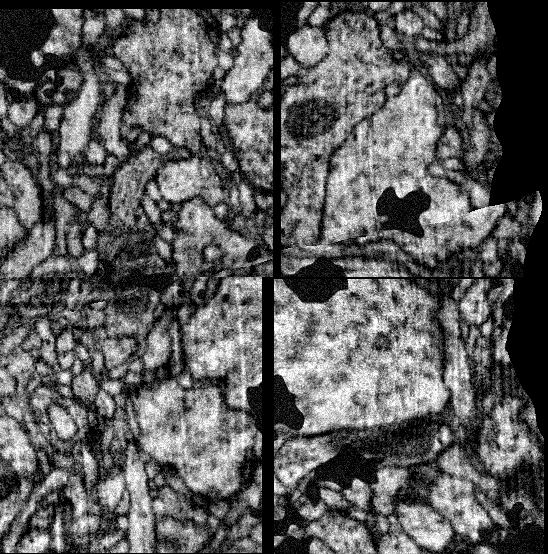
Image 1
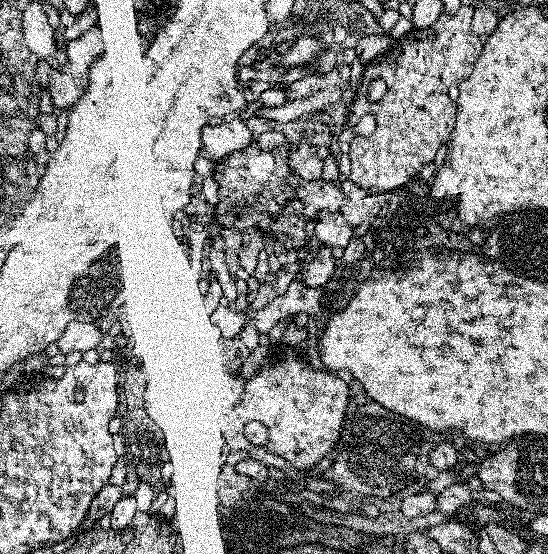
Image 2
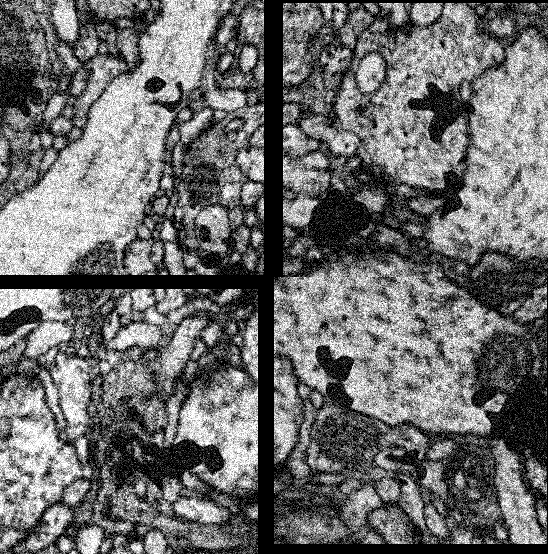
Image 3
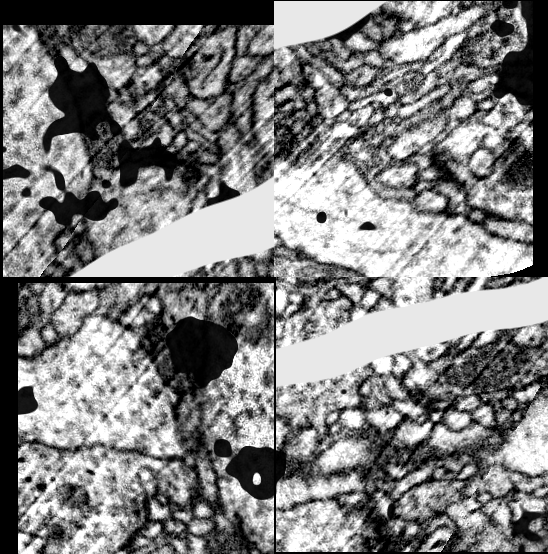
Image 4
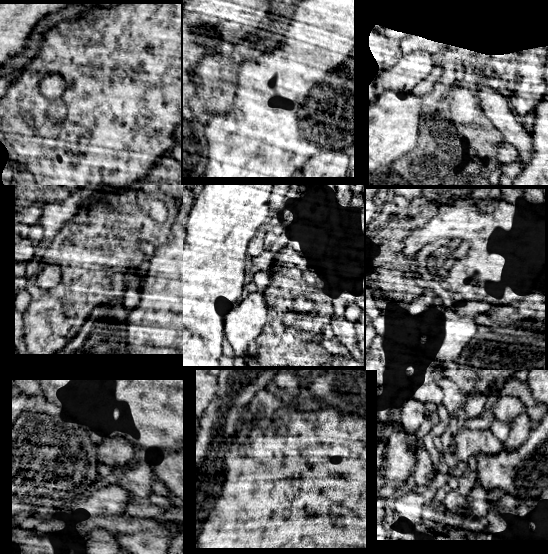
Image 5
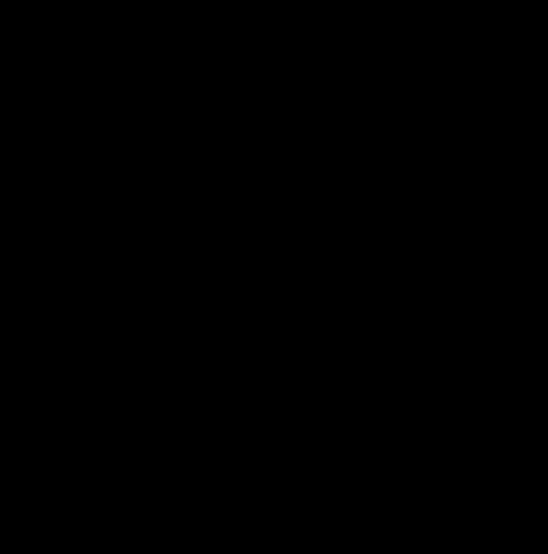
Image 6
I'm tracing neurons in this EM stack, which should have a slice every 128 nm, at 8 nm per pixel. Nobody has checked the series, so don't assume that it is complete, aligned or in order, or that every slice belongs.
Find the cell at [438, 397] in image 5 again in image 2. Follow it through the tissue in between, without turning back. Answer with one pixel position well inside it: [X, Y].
[197, 207]

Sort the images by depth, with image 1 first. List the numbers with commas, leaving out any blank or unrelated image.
1, 4, 3, 2, 5

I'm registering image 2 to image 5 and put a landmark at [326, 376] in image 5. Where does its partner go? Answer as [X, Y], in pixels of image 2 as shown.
[500, 219]

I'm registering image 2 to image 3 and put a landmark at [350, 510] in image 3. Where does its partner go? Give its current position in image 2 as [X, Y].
[390, 524]

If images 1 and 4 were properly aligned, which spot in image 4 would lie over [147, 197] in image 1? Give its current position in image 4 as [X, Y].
[450, 370]

